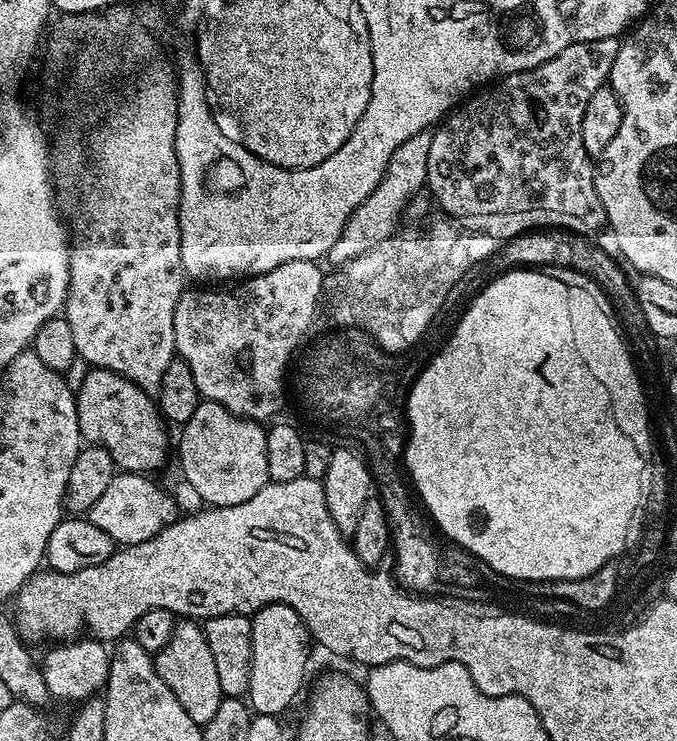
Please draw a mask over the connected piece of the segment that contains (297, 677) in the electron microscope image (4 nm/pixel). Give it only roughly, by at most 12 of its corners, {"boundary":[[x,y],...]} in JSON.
{"boundary":[[285,604],[251,621],[246,700],[280,718],[308,672],[308,627]]}

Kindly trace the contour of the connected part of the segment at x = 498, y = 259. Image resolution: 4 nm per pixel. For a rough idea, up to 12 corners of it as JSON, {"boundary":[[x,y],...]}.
{"boundary":[[533,230],[491,257],[496,270],[569,264],[636,316],[636,293],[595,243],[567,230]]}

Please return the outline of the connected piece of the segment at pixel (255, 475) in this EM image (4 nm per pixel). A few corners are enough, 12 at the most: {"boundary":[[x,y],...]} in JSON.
{"boundary":[[201,399],[184,480],[225,508],[270,483],[263,423]]}

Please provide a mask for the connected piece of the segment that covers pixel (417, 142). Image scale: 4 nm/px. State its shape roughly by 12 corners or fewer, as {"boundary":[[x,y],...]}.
{"boundary":[[432,135],[394,150],[328,251],[342,265],[392,235],[427,183]]}

